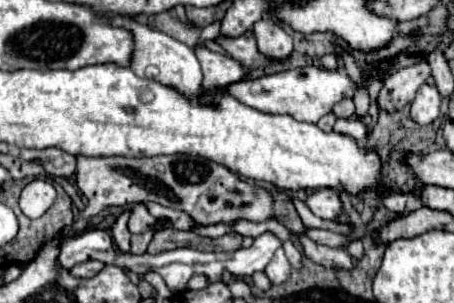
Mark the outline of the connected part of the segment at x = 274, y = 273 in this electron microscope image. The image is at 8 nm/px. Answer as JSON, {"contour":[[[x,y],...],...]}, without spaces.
{"contour":[[[282,248],[278,250],[278,266],[266,266],[264,274],[268,276],[268,280],[272,284],[282,284],[290,276],[290,262],[288,262],[288,258],[286,258]]]}

